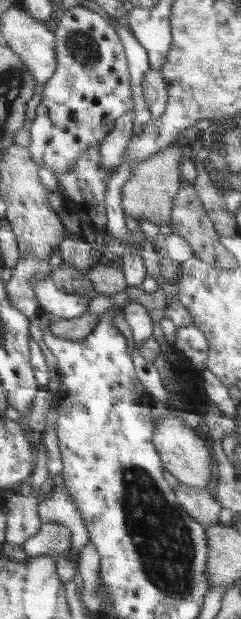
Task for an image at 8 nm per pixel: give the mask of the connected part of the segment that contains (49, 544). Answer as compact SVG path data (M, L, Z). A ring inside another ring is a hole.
M59 523L43 524L41 531L23 544L29 557L43 556L47 552L67 552L71 544L71 531Z

